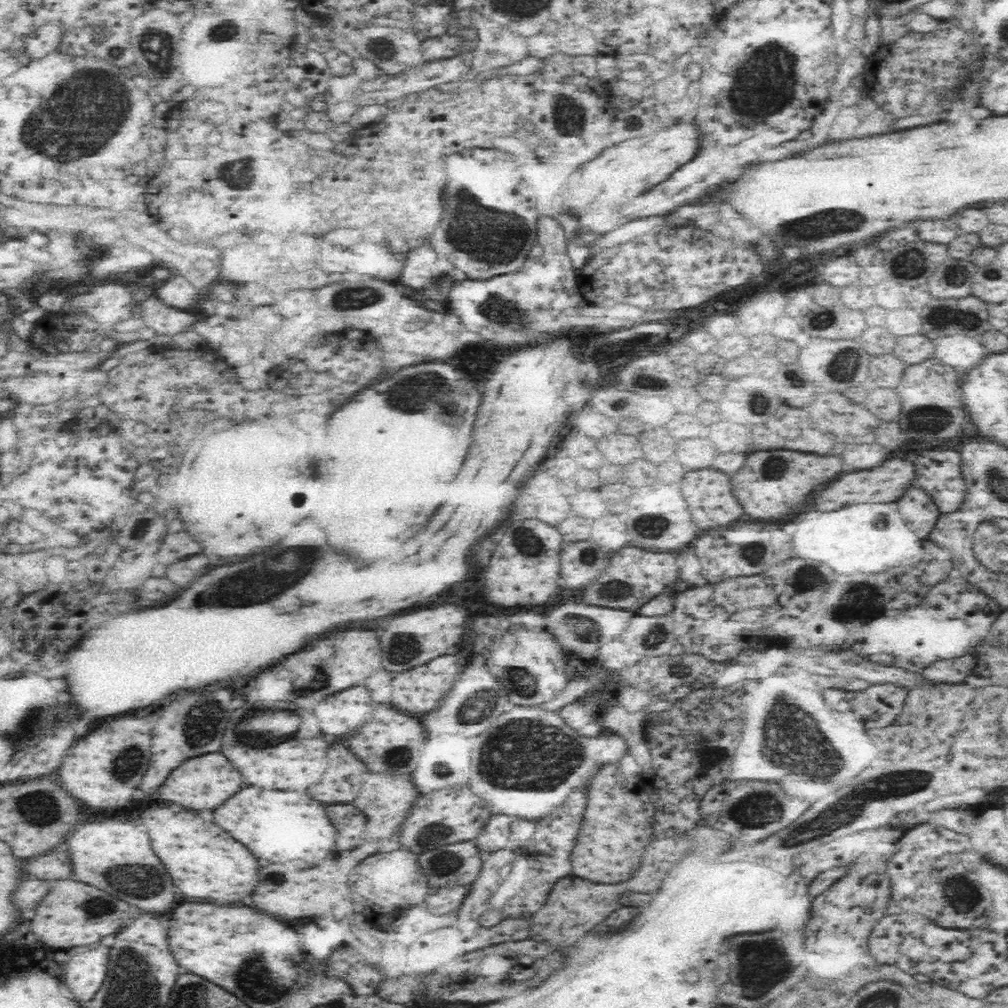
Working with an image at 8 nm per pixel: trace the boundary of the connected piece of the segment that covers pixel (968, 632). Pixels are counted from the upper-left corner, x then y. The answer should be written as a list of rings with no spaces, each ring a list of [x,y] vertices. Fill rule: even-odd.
[[[957,573],[932,585],[922,600],[908,611],[887,620],[882,630],[854,649],[854,655],[870,665],[918,672],[935,662],[954,659],[962,650],[980,644],[1000,609],[983,590]]]

